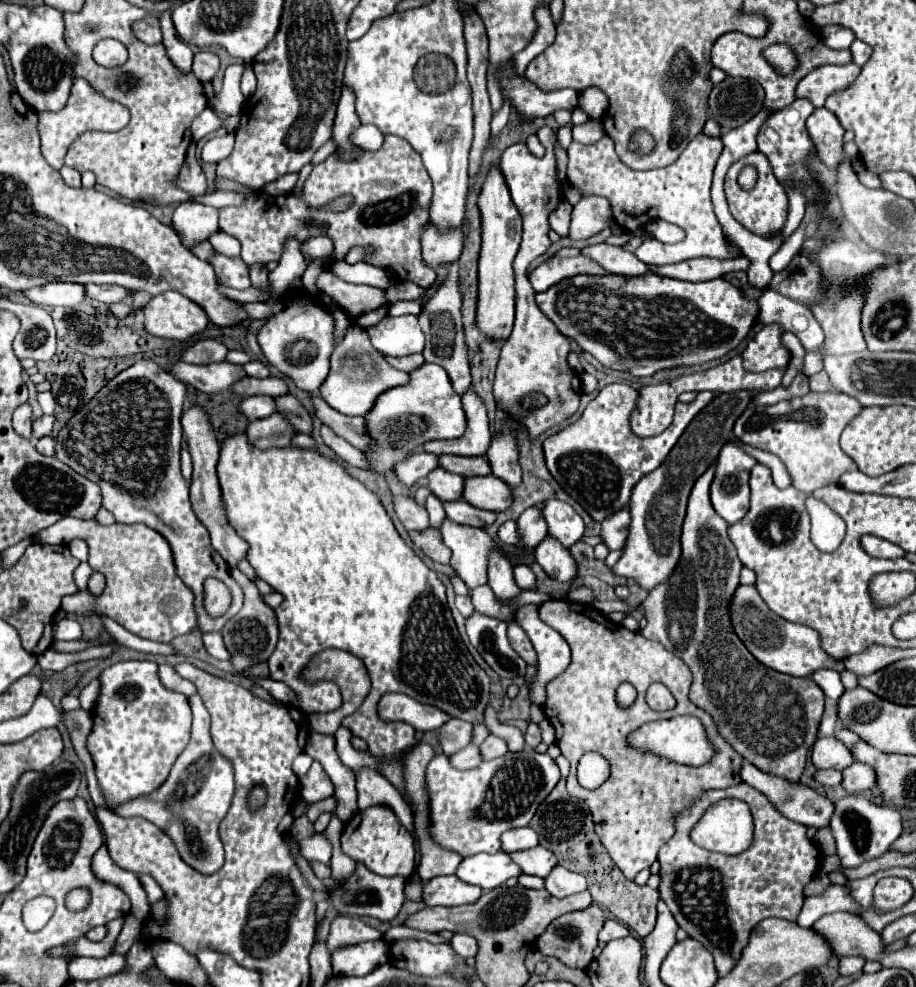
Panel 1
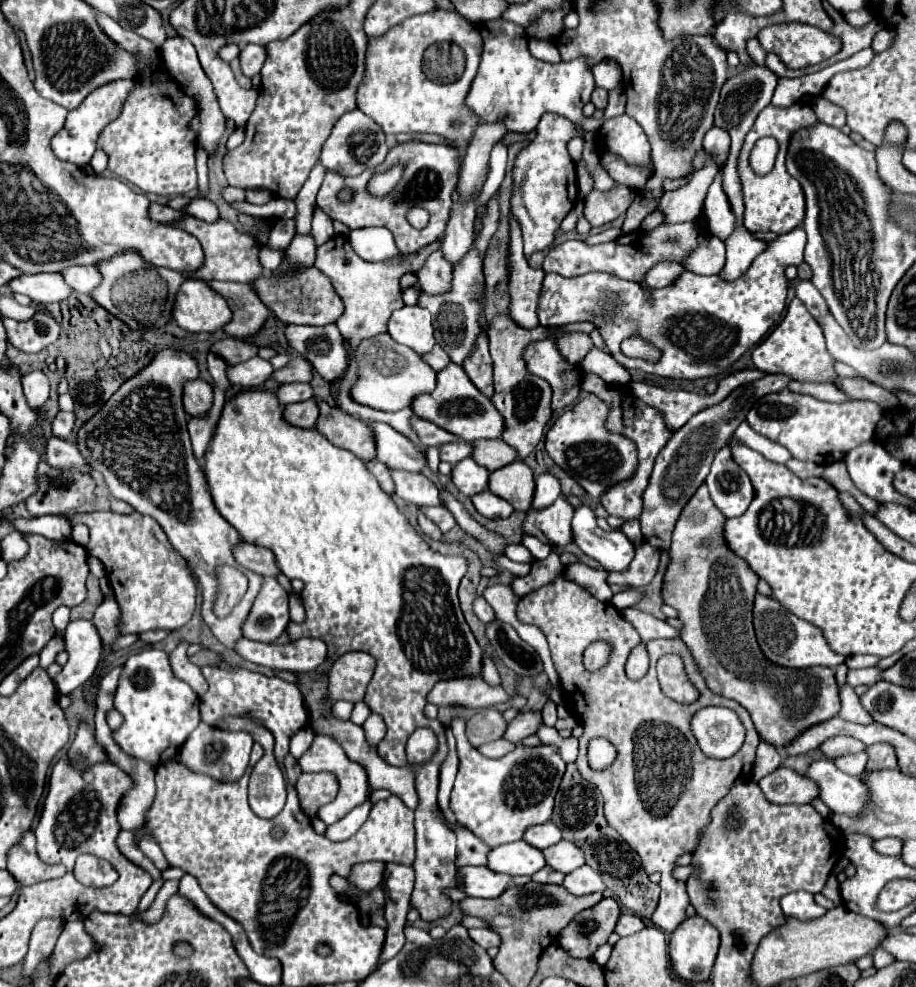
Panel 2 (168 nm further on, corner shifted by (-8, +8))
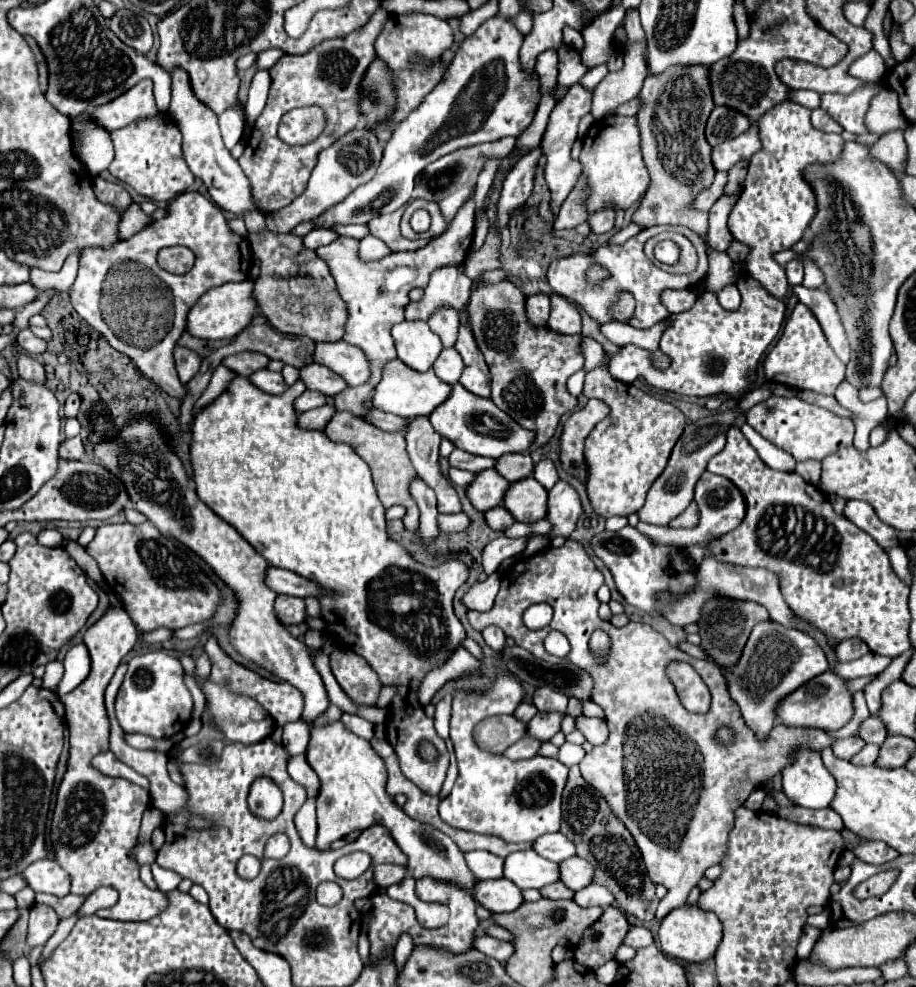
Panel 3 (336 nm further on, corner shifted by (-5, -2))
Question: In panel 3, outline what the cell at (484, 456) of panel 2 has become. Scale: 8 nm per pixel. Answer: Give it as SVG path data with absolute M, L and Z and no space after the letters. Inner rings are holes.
M506 454L498 460L496 470L508 482L518 482L518 480L524 480L526 476L534 474L534 462L532 462L530 454Z

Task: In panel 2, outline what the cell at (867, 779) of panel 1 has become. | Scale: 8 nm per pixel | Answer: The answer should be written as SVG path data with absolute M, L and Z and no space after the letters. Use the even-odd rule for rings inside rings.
M873 744L867 750L867 772L875 772L875 770L895 770L897 768L897 758L895 752L889 744Z

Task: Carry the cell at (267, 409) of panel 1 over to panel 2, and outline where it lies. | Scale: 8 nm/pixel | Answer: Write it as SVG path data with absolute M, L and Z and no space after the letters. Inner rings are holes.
M281 384L275 392L277 400L287 406L287 404L293 404L293 402L303 402L303 400L309 400L313 396L313 390L309 384Z

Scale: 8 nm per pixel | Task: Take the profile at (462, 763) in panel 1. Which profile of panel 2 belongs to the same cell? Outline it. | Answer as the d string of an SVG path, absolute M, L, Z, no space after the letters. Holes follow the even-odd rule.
M495 740L495 742L487 742L487 744L481 744L481 746L477 746L477 750L483 754L483 756L487 756L487 758L501 758L501 756L505 756L507 752L511 752L515 746L513 744L509 744L507 740Z

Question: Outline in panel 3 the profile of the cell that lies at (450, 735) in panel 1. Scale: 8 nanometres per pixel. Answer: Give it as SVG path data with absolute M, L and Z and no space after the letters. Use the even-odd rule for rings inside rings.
M510 714L510 716L498 716L498 726L490 722L482 724L480 730L476 732L476 742L478 746L482 746L482 750L502 754L524 734L526 734L526 724Z

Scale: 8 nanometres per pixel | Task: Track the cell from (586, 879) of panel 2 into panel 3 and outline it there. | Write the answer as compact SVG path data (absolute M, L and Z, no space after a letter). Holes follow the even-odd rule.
M590 884L590 886L586 886L574 894L574 902L582 908L590 908L590 906L606 908L606 906L614 904L614 894L604 886Z

